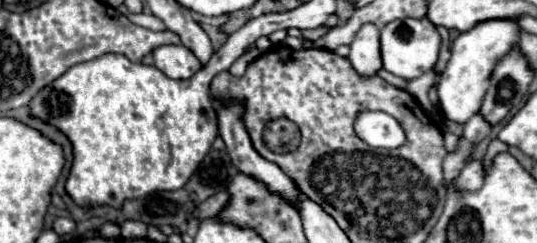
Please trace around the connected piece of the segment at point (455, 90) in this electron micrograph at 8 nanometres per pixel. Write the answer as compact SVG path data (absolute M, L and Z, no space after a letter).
M483 21L471 31L461 33L451 43L451 59L437 79L437 95L445 119L465 123L481 109L481 101L489 87L489 77L497 65L497 59L507 55L515 43L519 43L517 21Z

